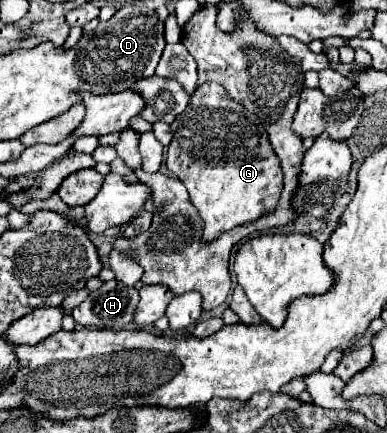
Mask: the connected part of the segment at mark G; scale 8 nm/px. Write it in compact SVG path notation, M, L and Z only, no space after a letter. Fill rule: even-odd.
M203 83L191 95L187 109L175 117L171 123L173 141L167 151L167 169L185 183L189 199L203 219L203 241L209 243L221 233L233 229L239 223L249 223L259 219L267 211L275 211L277 201L283 191L281 161L271 147L269 133L255 113L249 113L243 105L225 95L223 87L217 83Z

